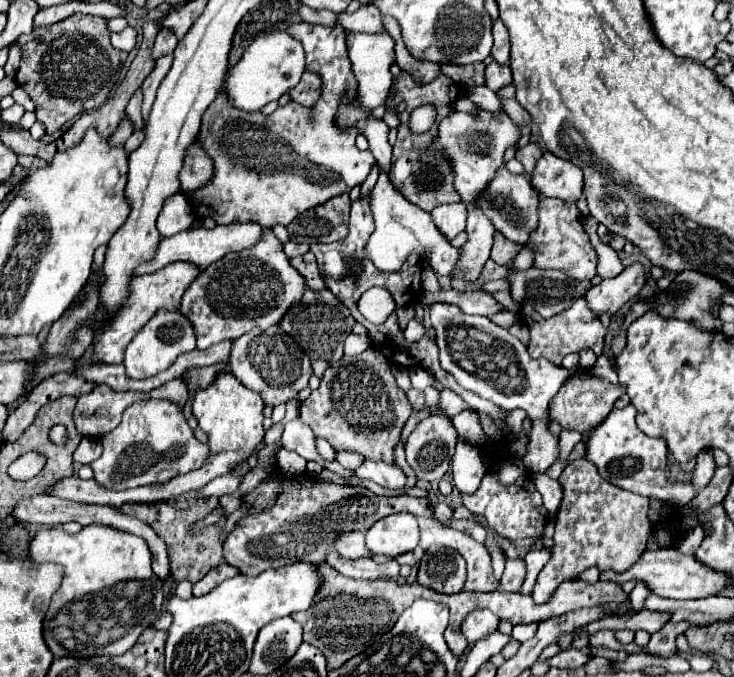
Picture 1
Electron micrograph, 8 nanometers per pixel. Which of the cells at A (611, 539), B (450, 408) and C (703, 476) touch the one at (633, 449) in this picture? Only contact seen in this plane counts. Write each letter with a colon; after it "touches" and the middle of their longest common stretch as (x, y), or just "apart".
A: touches (611, 482)
B: apart
C: touches (693, 487)

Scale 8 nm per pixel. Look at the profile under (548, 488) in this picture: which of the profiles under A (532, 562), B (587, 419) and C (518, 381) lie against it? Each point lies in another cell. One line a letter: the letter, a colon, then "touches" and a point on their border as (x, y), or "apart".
A: apart
B: apart
C: touches (537, 473)

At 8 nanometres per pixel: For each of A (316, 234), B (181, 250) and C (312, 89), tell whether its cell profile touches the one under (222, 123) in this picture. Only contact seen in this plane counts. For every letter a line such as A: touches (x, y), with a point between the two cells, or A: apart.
A: touches (315, 206)
B: touches (242, 222)
C: touches (320, 93)

